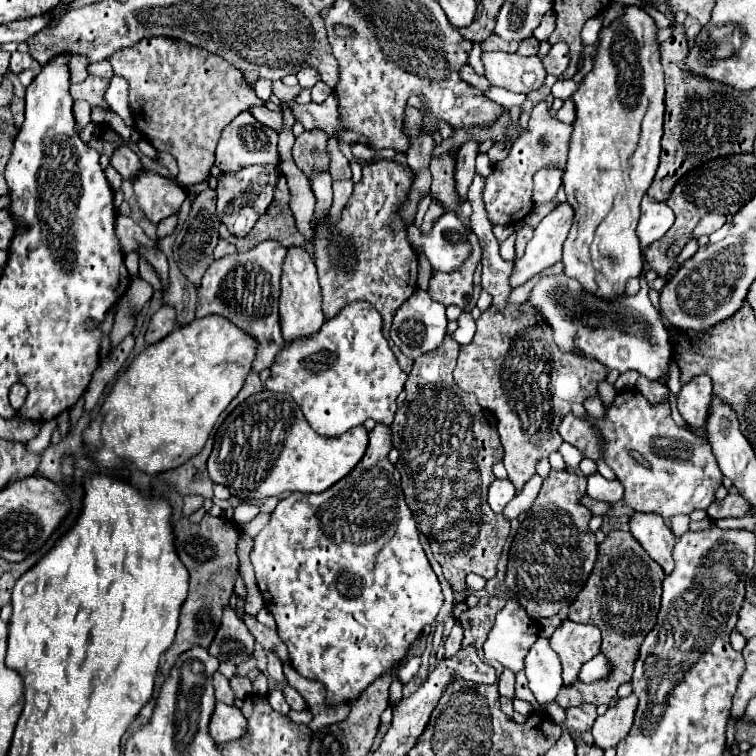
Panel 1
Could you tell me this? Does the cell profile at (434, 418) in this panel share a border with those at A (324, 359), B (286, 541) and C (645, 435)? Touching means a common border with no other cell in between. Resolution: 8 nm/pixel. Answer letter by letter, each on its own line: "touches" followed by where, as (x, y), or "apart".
A: touches (394, 415)
B: touches (405, 500)
C: apart

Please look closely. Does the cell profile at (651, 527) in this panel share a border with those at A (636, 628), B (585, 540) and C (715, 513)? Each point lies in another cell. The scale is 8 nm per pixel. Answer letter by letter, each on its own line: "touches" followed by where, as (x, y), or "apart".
A: touches (647, 552)
B: apart
C: apart

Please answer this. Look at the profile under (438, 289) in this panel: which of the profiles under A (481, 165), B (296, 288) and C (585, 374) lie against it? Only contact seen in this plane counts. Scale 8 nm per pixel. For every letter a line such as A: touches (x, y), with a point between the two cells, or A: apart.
A: apart
B: apart
C: touches (479, 243)

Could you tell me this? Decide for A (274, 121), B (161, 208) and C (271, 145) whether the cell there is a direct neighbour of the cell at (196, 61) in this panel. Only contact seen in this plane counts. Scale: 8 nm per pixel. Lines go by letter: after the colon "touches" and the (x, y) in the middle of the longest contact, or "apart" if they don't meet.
A: touches (254, 105)
B: touches (178, 183)
C: touches (221, 132)

